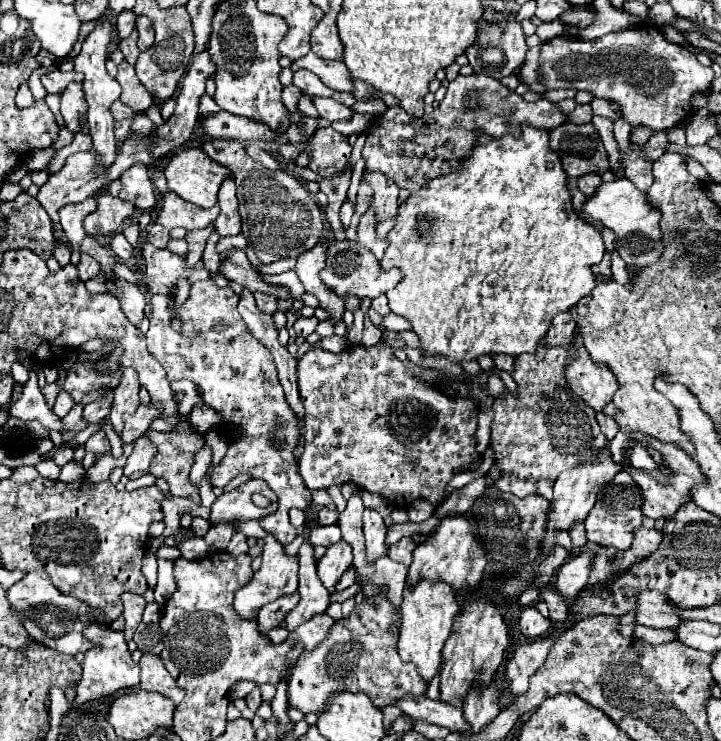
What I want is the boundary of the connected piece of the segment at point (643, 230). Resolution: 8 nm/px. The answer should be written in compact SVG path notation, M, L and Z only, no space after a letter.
M615 179L611 183L603 183L599 191L589 197L583 205L583 213L591 215L595 221L601 221L605 227L609 227L615 233L615 251L619 257L633 267L649 267L655 265L663 253L661 243L661 213L647 203L645 191L639 191L631 181L627 179Z

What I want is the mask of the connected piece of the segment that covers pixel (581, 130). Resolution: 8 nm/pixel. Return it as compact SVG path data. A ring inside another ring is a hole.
M565 123L553 129L549 135L551 149L559 153L563 169L569 177L577 179L587 173L603 175L609 169L609 159L603 149L603 141L591 123Z

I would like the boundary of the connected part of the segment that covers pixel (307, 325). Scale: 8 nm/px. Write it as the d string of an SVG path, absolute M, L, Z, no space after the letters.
M297 317L297 319L295 319L295 323L293 323L293 329L295 329L295 333L297 333L297 335L307 337L309 333L313 333L313 331L315 331L317 323L319 323L319 319L317 319L317 317L309 317L309 319L305 319L305 317Z

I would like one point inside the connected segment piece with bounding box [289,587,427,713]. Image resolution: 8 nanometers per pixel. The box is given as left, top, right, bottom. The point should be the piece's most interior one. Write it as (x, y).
(359, 653)

